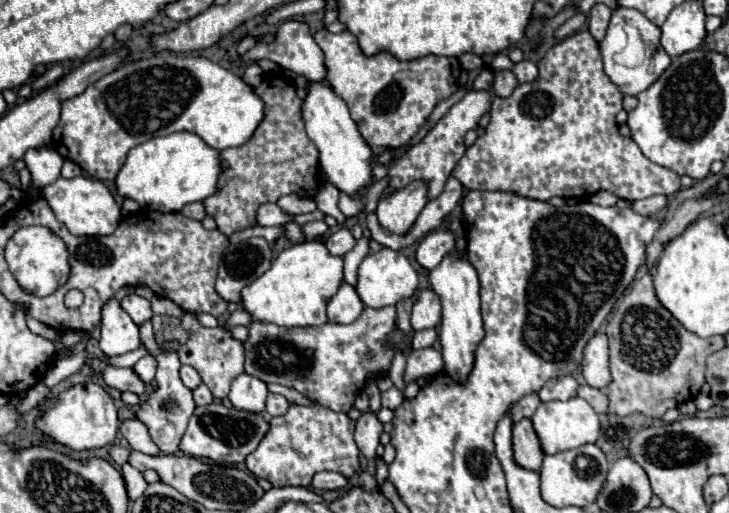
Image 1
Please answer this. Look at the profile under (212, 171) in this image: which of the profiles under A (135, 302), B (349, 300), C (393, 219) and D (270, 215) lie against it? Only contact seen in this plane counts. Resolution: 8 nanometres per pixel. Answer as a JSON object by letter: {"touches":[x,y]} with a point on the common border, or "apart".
{"A":"apart","B":"apart","C":"apart","D":"apart"}

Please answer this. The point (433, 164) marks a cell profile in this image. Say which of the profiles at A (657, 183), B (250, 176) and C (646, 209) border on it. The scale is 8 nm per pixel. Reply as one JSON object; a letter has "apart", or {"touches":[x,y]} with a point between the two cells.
{"A":{"touches":[458,161]},"B":"apart","C":"apart"}

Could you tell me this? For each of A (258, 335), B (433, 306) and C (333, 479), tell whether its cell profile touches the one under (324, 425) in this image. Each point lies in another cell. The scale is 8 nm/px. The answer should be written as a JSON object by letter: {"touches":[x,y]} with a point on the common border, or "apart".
{"A":{"touches":[329,408]},"B":"apart","C":{"touches":[332,471]}}

